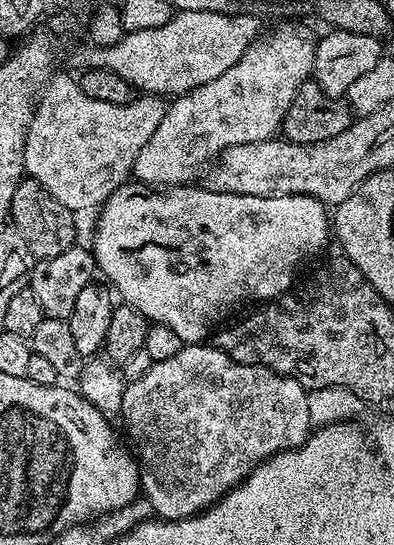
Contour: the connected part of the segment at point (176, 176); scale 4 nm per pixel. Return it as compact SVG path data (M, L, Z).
M280 28L269 36L261 35L246 50L246 54L242 54L242 58L226 70L226 74L218 74L214 82L175 97L165 107L162 122L158 122L154 134L150 134L150 142L138 150L136 161L132 164L132 176L139 183L149 186L188 186L195 181L192 179L199 168L207 169L230 146L273 139L281 131L286 110L290 110L290 102L294 102L294 94L298 94L298 86L313 75L316 42L317 37L311 36L304 28Z

